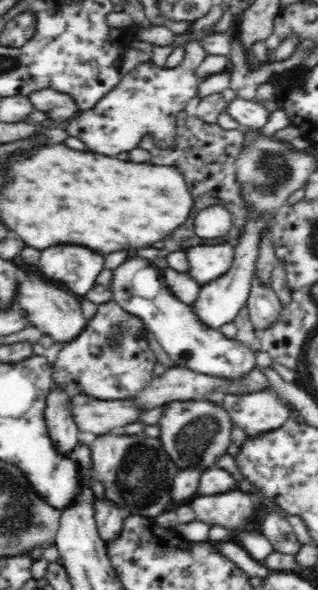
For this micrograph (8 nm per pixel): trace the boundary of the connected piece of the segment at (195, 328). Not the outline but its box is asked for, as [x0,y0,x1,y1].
[112,258,255,379]

